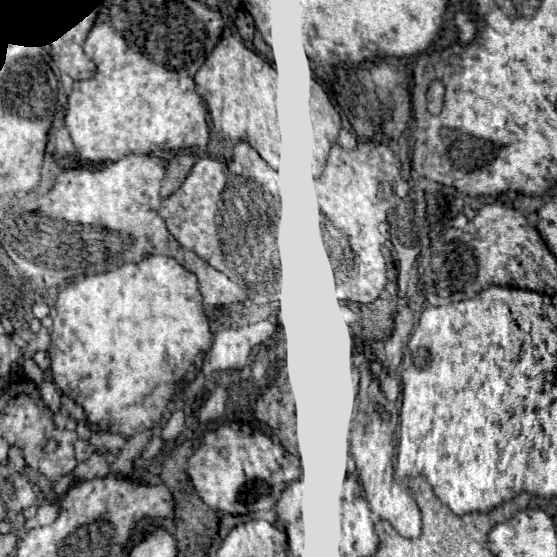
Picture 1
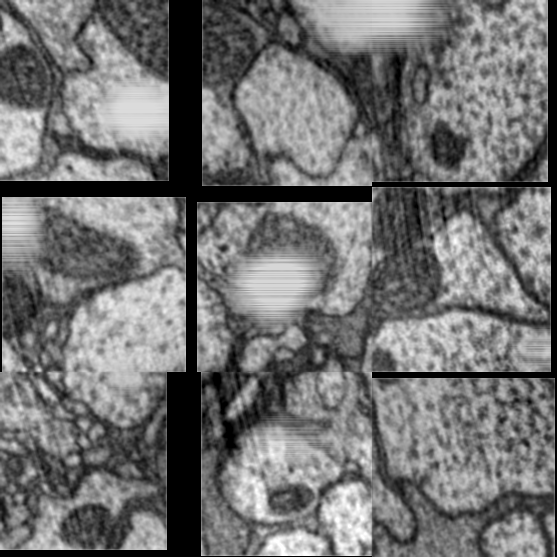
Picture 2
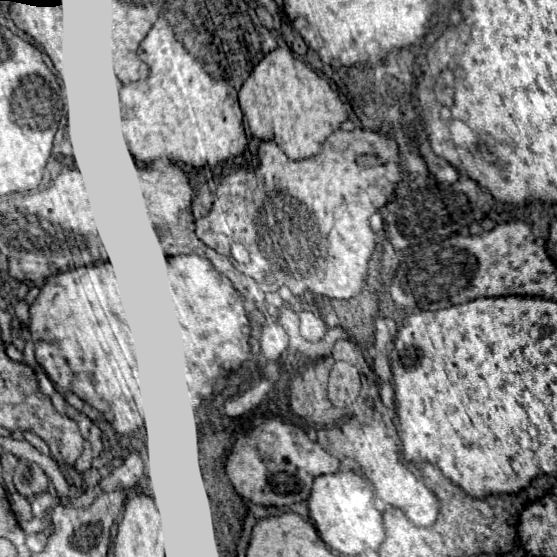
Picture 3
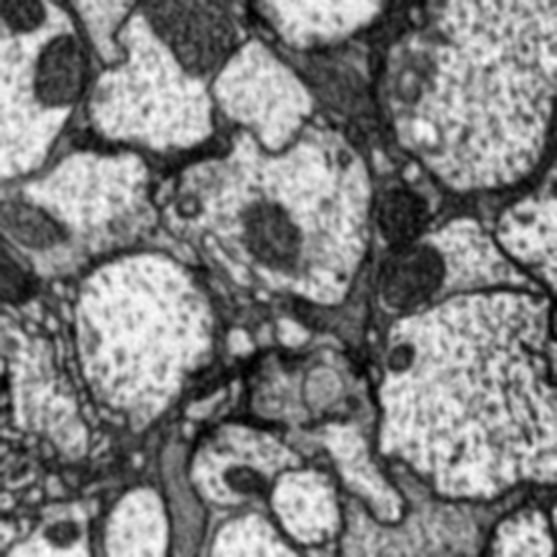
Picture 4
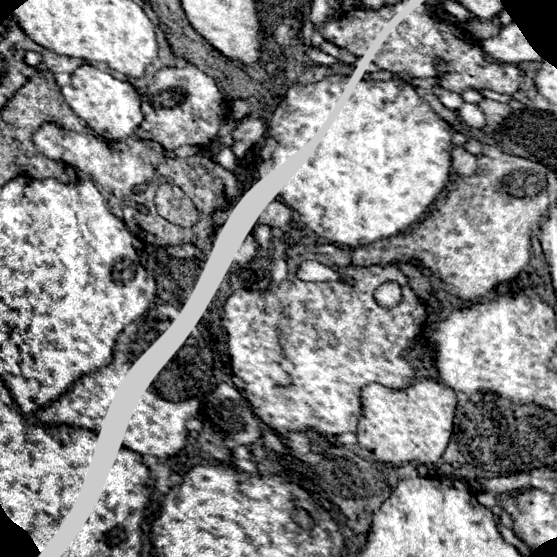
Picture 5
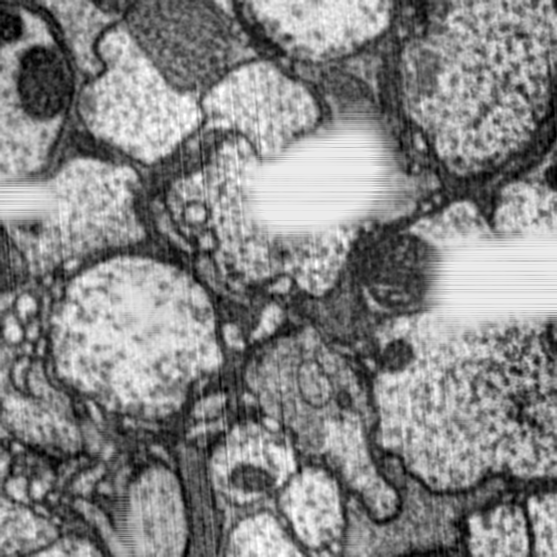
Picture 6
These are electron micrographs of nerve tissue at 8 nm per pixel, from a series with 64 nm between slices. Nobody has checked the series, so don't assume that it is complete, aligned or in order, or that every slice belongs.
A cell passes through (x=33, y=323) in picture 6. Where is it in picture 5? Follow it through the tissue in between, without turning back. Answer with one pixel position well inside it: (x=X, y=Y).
(x=451, y=101)

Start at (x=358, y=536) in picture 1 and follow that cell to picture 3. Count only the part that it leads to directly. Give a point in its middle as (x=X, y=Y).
(x=341, y=505)

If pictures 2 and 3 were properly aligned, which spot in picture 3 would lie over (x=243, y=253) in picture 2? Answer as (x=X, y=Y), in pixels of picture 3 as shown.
(x=247, y=229)

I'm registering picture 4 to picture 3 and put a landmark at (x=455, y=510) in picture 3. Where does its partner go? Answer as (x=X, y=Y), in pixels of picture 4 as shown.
(x=426, y=514)

